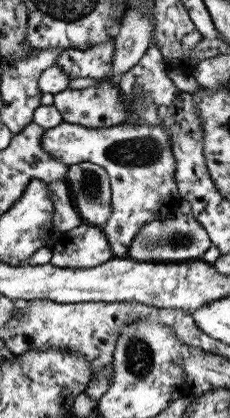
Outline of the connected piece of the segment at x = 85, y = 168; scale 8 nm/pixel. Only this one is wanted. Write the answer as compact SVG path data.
M91 162L68 167L65 181L83 223L103 228L110 216L110 175Z

